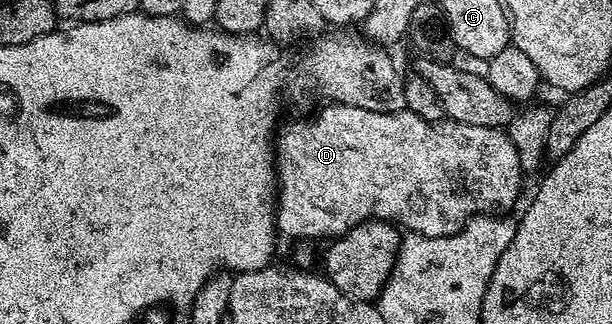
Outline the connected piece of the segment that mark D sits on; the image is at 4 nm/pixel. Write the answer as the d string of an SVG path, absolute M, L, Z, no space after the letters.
M342 102L336 104L325 104L325 107L318 112L314 118L305 118L302 122L293 122L290 126L282 125L279 133L275 138L275 165L277 168L277 229L282 235L285 234L289 238L301 238L297 240L309 240L305 238L325 238L324 240L339 238L351 228L355 228L361 222L371 222L374 220L392 220L394 223L400 224L406 231L414 234L422 234L423 236L451 236L455 232L459 232L472 218L478 214L495 214L500 215L502 212L509 212L509 209L517 202L517 197L521 194L521 177L523 171L521 169L521 161L519 160L519 152L515 148L515 144L510 140L508 133L504 129L483 128L475 124L463 124L462 122L454 122L452 120L442 120L439 122L428 122L423 120L423 116L417 116L415 112L410 110L396 110L395 112L371 112L367 108L355 108L348 106Z

